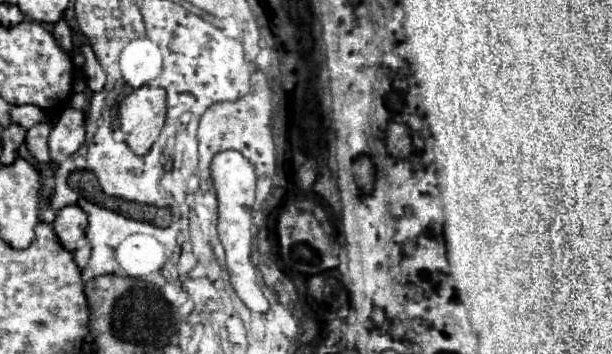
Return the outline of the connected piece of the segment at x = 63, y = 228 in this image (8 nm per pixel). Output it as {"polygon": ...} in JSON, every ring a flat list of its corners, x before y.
{"polygon":[[72,204,58,210,54,220,54,232,66,250,74,250,78,238,84,236,86,224,86,212,80,206]]}

